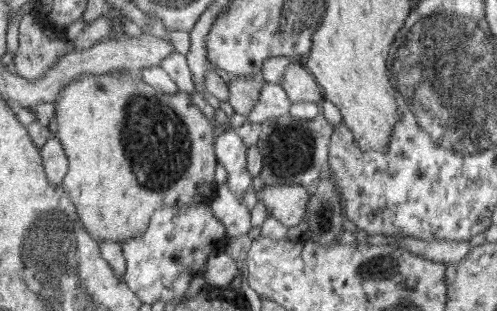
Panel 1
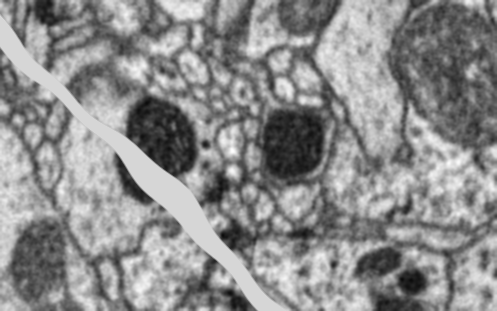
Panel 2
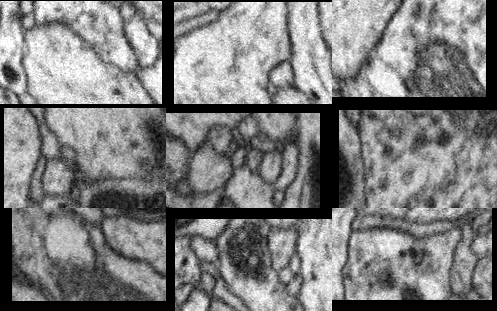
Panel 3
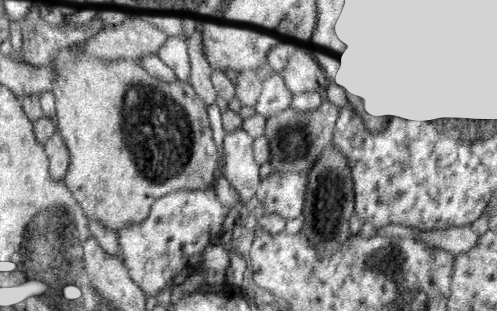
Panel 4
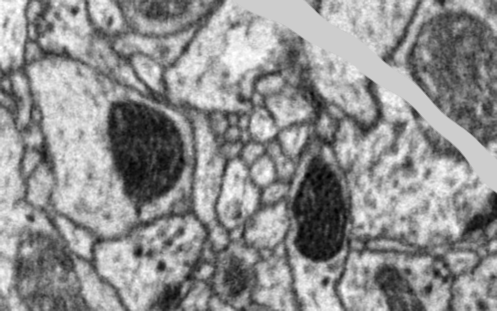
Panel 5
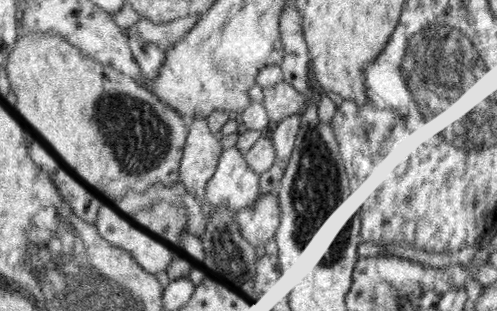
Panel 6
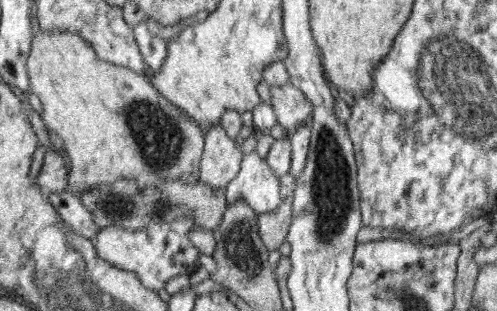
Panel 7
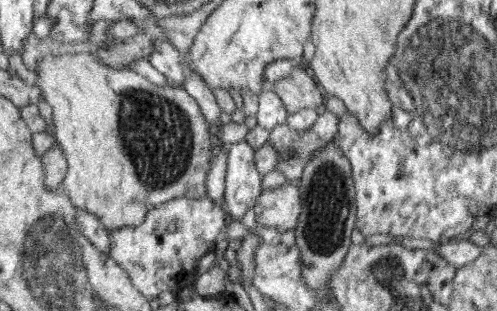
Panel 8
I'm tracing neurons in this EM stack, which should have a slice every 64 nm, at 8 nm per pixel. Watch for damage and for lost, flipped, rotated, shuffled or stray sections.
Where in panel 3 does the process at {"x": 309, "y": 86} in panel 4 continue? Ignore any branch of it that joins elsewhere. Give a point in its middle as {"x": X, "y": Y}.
{"x": 274, "y": 118}

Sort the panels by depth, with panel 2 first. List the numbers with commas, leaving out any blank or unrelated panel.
2, 1, 4, 8, 5, 6, 7, 3

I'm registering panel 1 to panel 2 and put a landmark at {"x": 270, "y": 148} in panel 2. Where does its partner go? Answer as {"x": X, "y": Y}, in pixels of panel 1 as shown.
{"x": 265, "y": 153}

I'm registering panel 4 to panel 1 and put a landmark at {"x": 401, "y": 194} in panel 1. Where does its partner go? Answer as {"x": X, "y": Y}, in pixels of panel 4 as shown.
{"x": 404, "y": 181}

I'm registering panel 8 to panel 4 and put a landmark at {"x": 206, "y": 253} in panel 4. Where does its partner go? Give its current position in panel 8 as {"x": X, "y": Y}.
{"x": 204, "y": 261}

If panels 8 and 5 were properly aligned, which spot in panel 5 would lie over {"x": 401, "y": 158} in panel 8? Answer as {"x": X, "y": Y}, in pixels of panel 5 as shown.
{"x": 393, "y": 169}

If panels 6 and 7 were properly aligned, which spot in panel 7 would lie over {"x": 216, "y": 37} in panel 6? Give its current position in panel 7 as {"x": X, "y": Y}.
{"x": 222, "y": 34}

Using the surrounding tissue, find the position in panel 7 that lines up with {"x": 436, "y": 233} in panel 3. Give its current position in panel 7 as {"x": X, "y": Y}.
{"x": 442, "y": 244}

